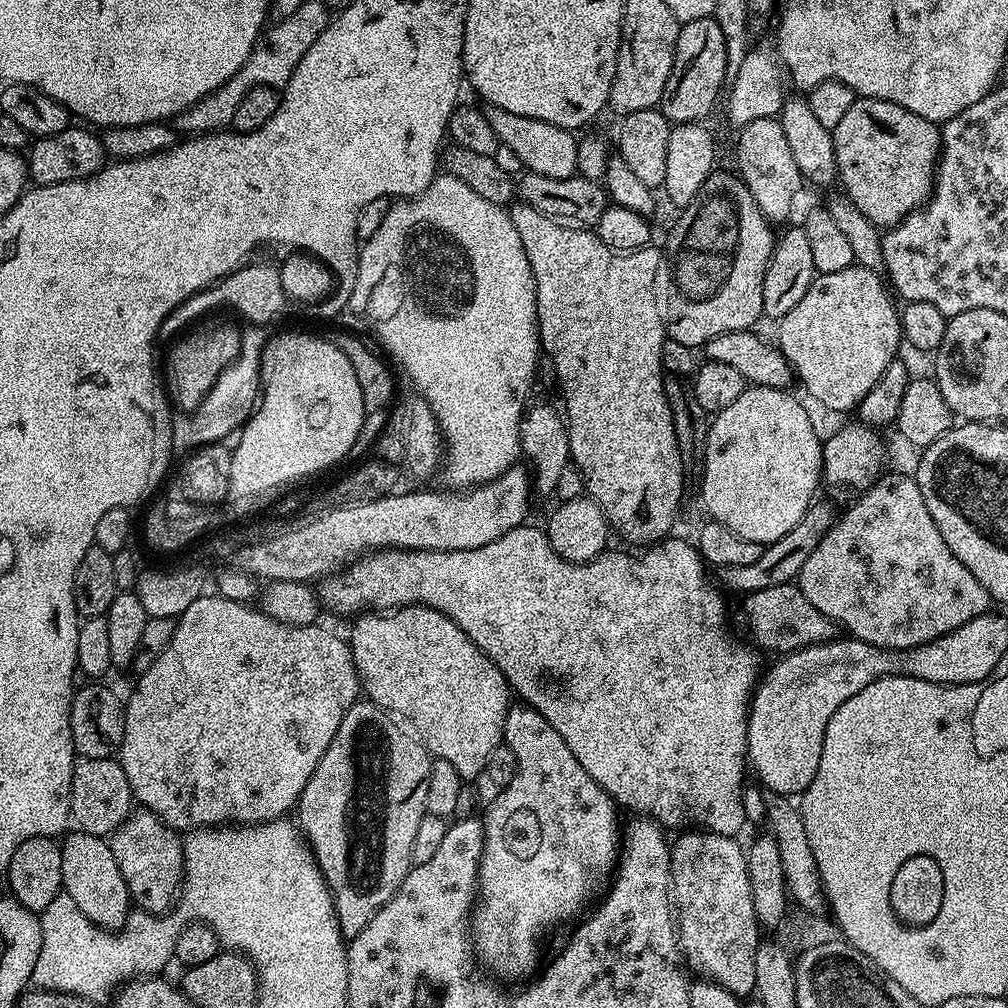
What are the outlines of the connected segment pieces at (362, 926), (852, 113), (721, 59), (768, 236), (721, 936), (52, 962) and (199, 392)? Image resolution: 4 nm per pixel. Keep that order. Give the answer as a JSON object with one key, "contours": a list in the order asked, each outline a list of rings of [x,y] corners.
{"contours":[[[[357,702],[352,705],[352,708],[342,718],[342,726],[338,726],[338,734],[334,734],[334,742],[330,742],[326,754],[322,754],[314,774],[310,774],[310,782],[306,782],[306,790],[302,790],[300,803],[294,809],[295,815],[300,815],[298,827],[308,847],[311,849],[312,857],[316,860],[320,873],[323,874],[324,880],[328,884],[328,889],[332,891],[336,917],[340,923],[340,930],[345,937],[351,938],[358,935],[362,930],[366,930],[366,922],[370,922],[370,918],[374,918],[374,914],[378,914],[381,906],[386,902],[390,902],[390,898],[402,886],[409,868],[413,865],[412,847],[414,846],[414,833],[418,830],[418,822],[422,822],[422,818],[426,814],[424,811],[426,806],[426,786],[430,782],[432,761],[433,757],[428,749],[420,743],[419,739],[405,731],[384,709],[371,702]]],[[[858,98],[846,110],[836,128],[831,129],[834,154],[836,155],[836,175],[839,187],[844,187],[843,195],[871,224],[887,230],[899,224],[914,209],[928,199],[934,183],[934,171],[942,152],[941,129],[918,114],[910,114],[902,106],[885,100]]],[[[713,17],[698,18],[698,22],[690,22],[681,27],[676,39],[670,78],[666,82],[658,107],[673,125],[703,121],[705,119],[703,116],[711,114],[716,99],[719,96],[721,99],[722,89],[726,84],[724,76],[728,75],[726,38],[722,38],[722,26],[718,26]]],[[[720,171],[709,174],[699,194],[679,213],[680,221],[668,236],[668,249],[665,247],[662,252],[662,270],[656,273],[656,305],[667,339],[693,350],[710,342],[710,338],[718,338],[718,334],[755,329],[764,316],[762,282],[774,247],[773,225],[758,210],[744,181],[731,171]]],[[[688,830],[681,833],[681,836],[676,842],[671,845],[669,856],[671,858],[671,882],[674,911],[677,916],[677,935],[680,938],[681,951],[687,964],[687,967],[696,972],[695,975],[714,981],[716,984],[723,986],[724,989],[730,990],[737,998],[749,997],[756,987],[756,979],[754,973],[754,958],[757,954],[757,946],[760,943],[760,928],[756,922],[754,914],[753,899],[750,893],[749,872],[746,870],[746,852],[745,849],[737,843],[738,840],[730,836],[714,835],[712,832],[703,830]]],[[[61,894],[54,898],[54,902],[50,902],[50,906],[46,906],[44,912],[39,913],[38,919],[42,930],[42,950],[38,950],[38,962],[34,962],[31,983],[46,992],[65,992],[71,996],[103,1002],[129,980],[152,978],[163,973],[160,971],[167,966],[168,959],[171,961],[174,956],[174,944],[169,939],[173,935],[174,927],[172,928],[170,921],[164,920],[168,918],[161,918],[150,912],[129,911],[123,928],[105,930],[92,925],[78,910],[78,906],[74,906],[71,898]]],[[[205,319],[185,331],[168,352],[168,396],[177,404],[181,413],[195,411],[210,394],[219,376],[239,357],[241,329],[236,329],[224,320],[212,319]]]]}

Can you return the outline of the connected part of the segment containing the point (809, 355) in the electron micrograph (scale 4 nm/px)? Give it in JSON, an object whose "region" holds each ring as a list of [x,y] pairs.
{"region":[[[853,266],[846,270],[834,270],[834,274],[819,273],[813,280],[811,286],[806,290],[806,294],[802,294],[802,302],[798,302],[798,306],[794,306],[794,310],[790,310],[784,316],[779,317],[780,324],[780,341],[778,347],[792,366],[792,370],[797,381],[804,383],[804,388],[821,404],[824,408],[829,408],[832,412],[848,412],[859,409],[862,398],[866,398],[866,394],[870,394],[870,386],[874,386],[874,382],[878,382],[878,378],[882,378],[882,370],[886,370],[886,366],[890,366],[892,360],[897,359],[896,352],[902,348],[902,333],[900,330],[900,314],[897,305],[892,305],[893,297],[884,290],[883,284],[875,277],[877,276],[873,269]]]}

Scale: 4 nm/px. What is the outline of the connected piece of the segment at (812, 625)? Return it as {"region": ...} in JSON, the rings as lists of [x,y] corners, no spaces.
{"region":[[[795,583],[750,592],[743,600],[744,605],[741,606],[740,612],[744,615],[744,628],[749,636],[747,639],[757,649],[765,648],[768,652],[776,652],[775,654],[787,654],[802,650],[806,646],[824,644],[828,640],[837,639],[838,625],[818,610],[814,610],[814,606],[806,602],[806,598]]]}

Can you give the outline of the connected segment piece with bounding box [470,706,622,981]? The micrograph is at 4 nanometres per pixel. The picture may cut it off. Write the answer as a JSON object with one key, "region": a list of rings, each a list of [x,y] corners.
{"region":[[[516,706],[509,707],[508,717],[504,723],[503,738],[503,743],[508,745],[508,749],[511,750],[516,759],[516,773],[510,782],[510,786],[499,789],[499,791],[495,793],[496,797],[493,798],[492,805],[485,810],[484,816],[482,815],[484,849],[480,855],[478,899],[474,905],[474,915],[470,921],[470,928],[474,933],[474,948],[478,953],[479,963],[483,965],[483,967],[485,964],[485,966],[489,968],[487,971],[491,973],[493,977],[501,976],[501,978],[496,977],[501,981],[520,979],[520,981],[523,981],[525,978],[531,977],[533,973],[537,971],[538,965],[541,963],[540,939],[543,938],[544,931],[546,931],[547,928],[554,927],[555,924],[562,923],[563,920],[570,919],[571,916],[577,915],[576,917],[579,917],[581,915],[580,907],[587,902],[588,895],[591,894],[592,887],[596,884],[596,879],[598,879],[608,867],[610,867],[609,869],[613,867],[614,861],[617,859],[618,853],[622,847],[622,832],[619,827],[616,829],[617,809],[614,807],[612,797],[608,796],[600,789],[598,782],[594,782],[594,778],[590,778],[590,774],[586,774],[586,770],[582,770],[578,758],[574,758],[574,754],[570,754],[570,746],[566,746],[566,742],[562,736],[558,734],[558,730],[554,730],[554,726],[550,726],[550,722],[546,722],[546,718],[542,718],[542,714],[538,714],[535,710],[527,706],[519,707],[520,708],[516,708]]]}

